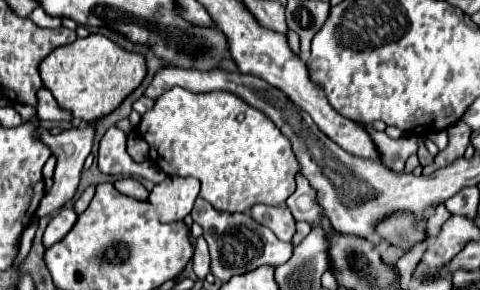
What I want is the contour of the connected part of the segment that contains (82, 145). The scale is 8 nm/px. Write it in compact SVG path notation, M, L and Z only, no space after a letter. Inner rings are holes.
M97 120L87 122L87 124L81 124L81 126L71 128L71 130L63 130L63 132L59 132L57 136L49 134L45 128L39 128L39 130L41 130L41 136L43 136L43 142L45 142L47 146L51 146L53 154L57 156L57 174L55 174L53 186L49 188L49 192L45 194L45 198L41 200L41 204L39 204L39 208L37 208L37 218L43 218L43 216L47 216L47 214L51 214L51 212L61 210L61 208L75 196L75 190L77 190L79 180L81 180L83 162L85 162L85 158L89 156L89 152L91 152L91 148L93 148L95 126L97 126Z

